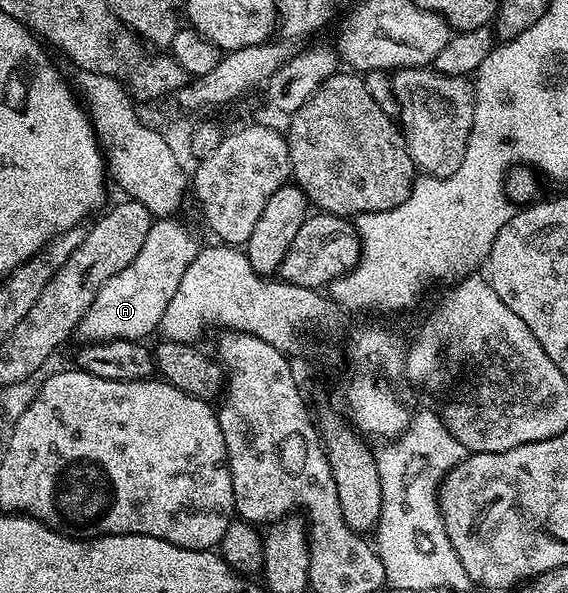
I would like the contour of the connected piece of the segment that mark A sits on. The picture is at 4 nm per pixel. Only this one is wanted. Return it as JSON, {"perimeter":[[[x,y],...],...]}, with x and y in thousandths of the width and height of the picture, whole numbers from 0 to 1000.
{"perimeter":[[[301,366],[298,369],[273,368],[264,391],[254,406],[254,415],[246,418],[246,427],[239,427],[239,435],[232,438],[232,447],[224,447],[220,454],[211,454],[204,467],[190,467],[183,481],[176,481],[176,494],[169,494],[169,508],[155,514],[155,528],[141,541],[134,560],[139,573],[153,578],[181,578],[192,572],[234,572],[238,575],[255,573],[255,565],[276,560],[285,548],[285,536],[296,521],[298,509],[310,496],[310,487],[317,482],[317,470],[329,459],[331,447],[338,445],[352,418],[352,408],[319,376],[319,368]]]}

